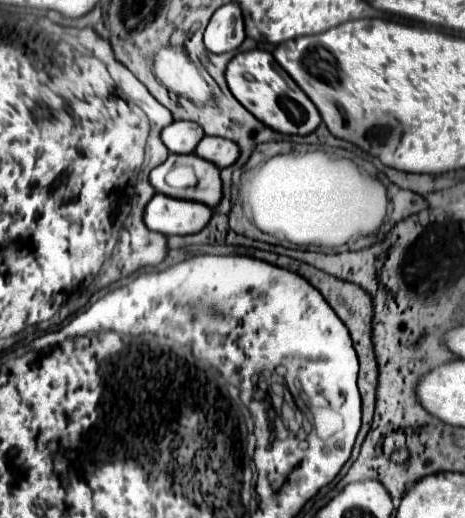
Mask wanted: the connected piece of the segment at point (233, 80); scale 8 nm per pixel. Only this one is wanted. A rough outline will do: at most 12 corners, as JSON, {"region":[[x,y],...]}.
{"region":[[270,52],[236,54],[234,98],[280,134],[306,136],[320,112]]}

